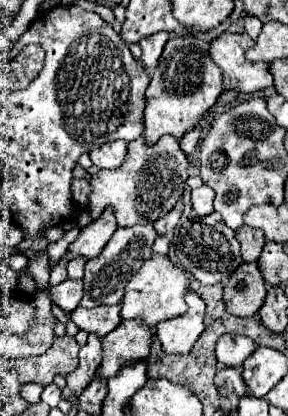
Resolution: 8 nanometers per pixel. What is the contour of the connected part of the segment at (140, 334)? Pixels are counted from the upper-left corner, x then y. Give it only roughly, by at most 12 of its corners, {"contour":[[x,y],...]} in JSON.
{"contour":[[123,319],[103,337],[97,373],[117,375],[127,361],[147,359],[153,331]]}

